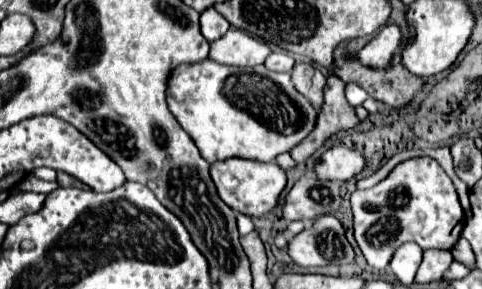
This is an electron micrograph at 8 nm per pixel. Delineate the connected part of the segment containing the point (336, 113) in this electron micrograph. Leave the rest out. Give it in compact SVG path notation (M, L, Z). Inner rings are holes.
M337 76L327 78L327 86L323 90L323 106L319 110L315 128L311 130L311 134L301 144L297 144L289 152L295 162L305 162L335 132L347 130L347 128L353 128L359 124L359 118L355 116L351 104L345 100L343 88L345 88L345 84Z

